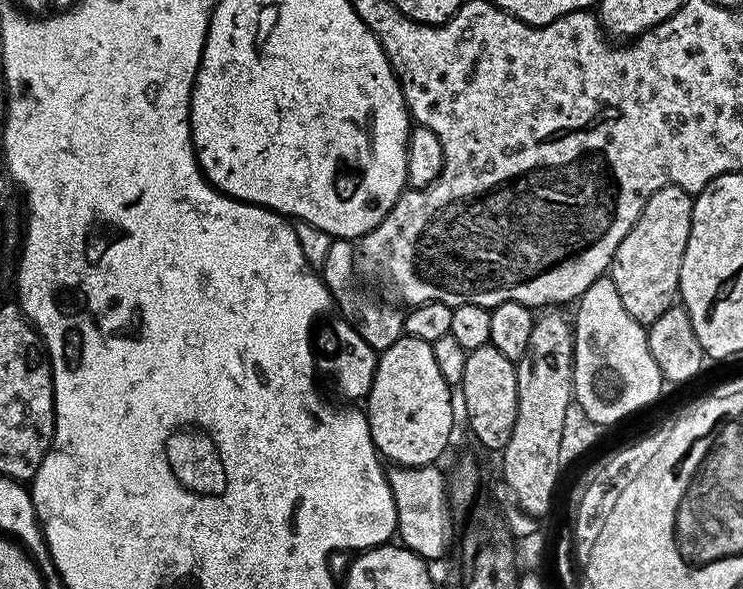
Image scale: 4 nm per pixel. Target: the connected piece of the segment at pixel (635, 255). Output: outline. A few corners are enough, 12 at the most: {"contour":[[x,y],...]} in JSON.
{"contour":[[667,184],[610,275],[642,325],[677,303],[693,197]]}

